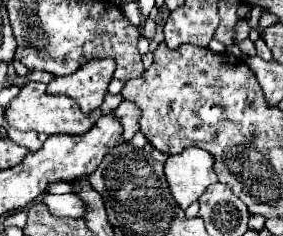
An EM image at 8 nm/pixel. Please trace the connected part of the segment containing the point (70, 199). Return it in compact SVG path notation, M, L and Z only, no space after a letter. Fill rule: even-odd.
M73 193L43 195L41 201L47 205L51 215L57 215L57 217L75 217L77 219L77 217L81 217L85 213L83 201Z

